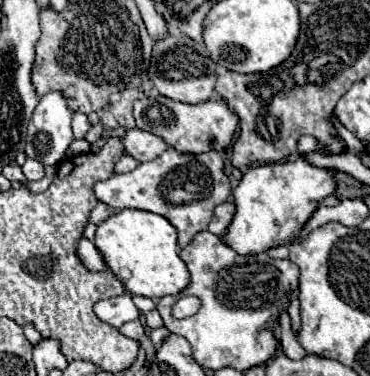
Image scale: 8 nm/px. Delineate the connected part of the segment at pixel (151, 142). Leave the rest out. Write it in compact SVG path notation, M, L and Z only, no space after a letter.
M137 127L129 129L121 141L123 141L123 153L135 157L137 161L151 161L167 149L163 139L147 133L147 131L141 131Z

